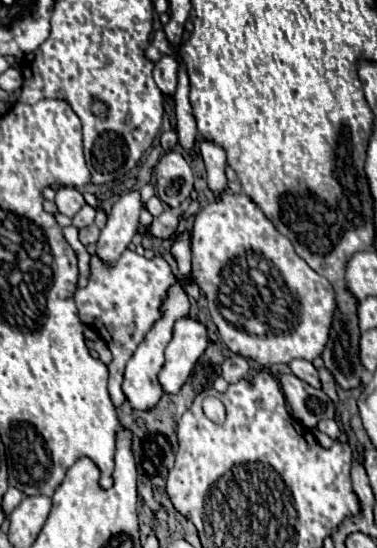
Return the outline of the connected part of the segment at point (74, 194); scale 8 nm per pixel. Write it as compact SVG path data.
M59 187L55 191L55 205L59 213L73 217L83 207L83 197L75 187Z

